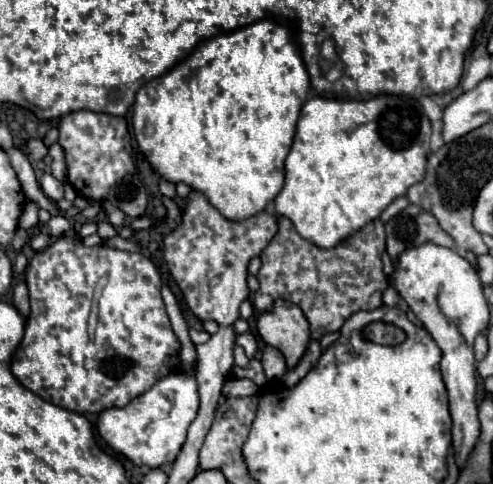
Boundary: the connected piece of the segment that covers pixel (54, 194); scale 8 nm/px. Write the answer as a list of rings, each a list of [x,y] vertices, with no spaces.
[[[44,173],[44,175],[42,175],[40,187],[42,187],[42,191],[46,193],[46,197],[50,197],[52,201],[64,199],[64,185],[62,185],[58,179],[54,179],[50,173]]]

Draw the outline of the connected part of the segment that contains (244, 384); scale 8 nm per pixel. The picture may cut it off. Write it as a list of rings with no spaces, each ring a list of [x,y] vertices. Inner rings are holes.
[[[230,379],[224,383],[224,393],[228,393],[228,397],[256,395],[258,387],[250,379]]]

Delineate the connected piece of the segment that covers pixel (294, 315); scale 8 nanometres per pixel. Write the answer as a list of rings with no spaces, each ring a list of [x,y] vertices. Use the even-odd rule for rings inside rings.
[[[276,301],[272,311],[258,317],[256,329],[264,343],[282,351],[288,369],[298,365],[310,341],[310,325],[298,305],[292,305],[290,301]]]

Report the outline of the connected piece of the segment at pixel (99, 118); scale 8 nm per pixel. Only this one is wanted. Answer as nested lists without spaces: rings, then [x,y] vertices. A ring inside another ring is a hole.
[[[74,111],[60,119],[58,129],[58,143],[64,149],[68,163],[68,183],[76,189],[78,195],[102,199],[116,181],[134,173],[134,161],[130,157],[132,143],[124,117],[94,111]]]

